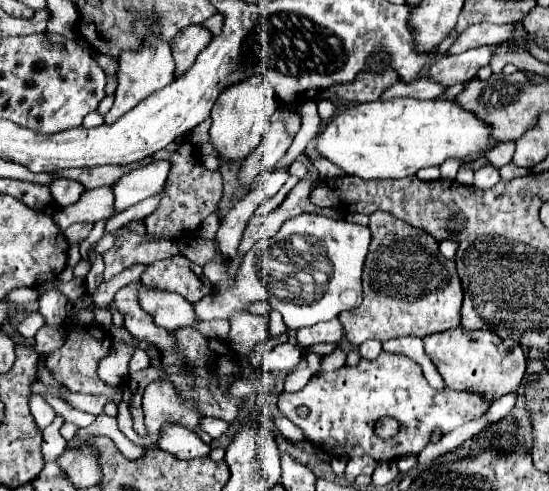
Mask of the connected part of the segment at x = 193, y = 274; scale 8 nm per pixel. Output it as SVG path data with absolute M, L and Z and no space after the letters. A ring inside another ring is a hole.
M182 255L148 265L140 281L142 285L148 285L152 289L174 291L196 303L212 291L212 285L208 283L208 277L204 275L202 267L194 265L185 257L176 258L177 256Z

